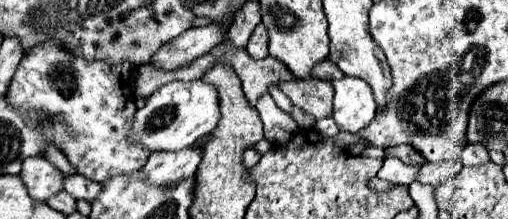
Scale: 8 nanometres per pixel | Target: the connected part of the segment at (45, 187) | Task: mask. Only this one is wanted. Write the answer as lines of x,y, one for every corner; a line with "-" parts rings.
40,156
24,160
20,178
28,186
28,192
34,200
48,200
56,192
64,190
64,174

